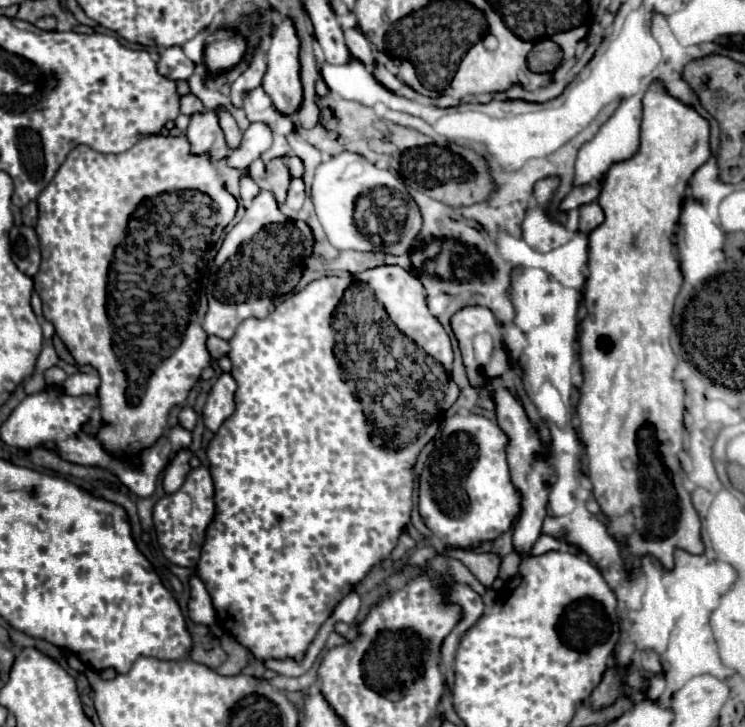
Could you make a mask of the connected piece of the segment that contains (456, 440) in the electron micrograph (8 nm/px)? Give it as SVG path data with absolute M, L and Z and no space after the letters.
M453 415L445 421L439 441L435 441L435 449L425 461L425 469L419 479L419 513L425 525L441 539L445 547L461 547L467 549L481 541L497 539L501 533L509 531L517 519L521 497L511 483L507 453L505 453L507 437L499 429L499 425L483 415Z

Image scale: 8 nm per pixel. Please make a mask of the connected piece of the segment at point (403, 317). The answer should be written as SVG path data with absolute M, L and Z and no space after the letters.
M381 265L381 267L359 273L359 281L369 283L369 287L377 295L377 301L381 301L383 307L387 309L391 321L409 339L413 339L417 347L425 349L431 357L435 357L445 367L445 371L451 371L451 361L453 361L453 357L451 357L451 339L449 339L447 331L443 329L443 325L429 313L427 303L425 303L425 289L413 273L409 273L409 271L405 271L403 267L397 267L397 265Z

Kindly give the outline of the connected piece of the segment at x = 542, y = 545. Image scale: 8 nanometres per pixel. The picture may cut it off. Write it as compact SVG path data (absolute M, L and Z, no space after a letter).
M541 535L533 547L533 555L541 555L545 551L551 551L551 549L559 549L561 547L561 539L553 537L553 535Z

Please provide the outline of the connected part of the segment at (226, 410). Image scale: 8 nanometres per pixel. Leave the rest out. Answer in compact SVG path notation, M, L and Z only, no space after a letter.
M221 373L217 383L213 385L205 409L203 409L203 419L209 431L217 433L223 421L227 421L233 411L235 411L235 389L237 383L229 373Z

